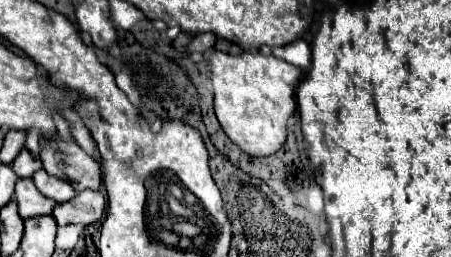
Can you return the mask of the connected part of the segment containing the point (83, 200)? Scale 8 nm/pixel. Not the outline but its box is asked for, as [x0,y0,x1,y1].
[53,191,105,225]

